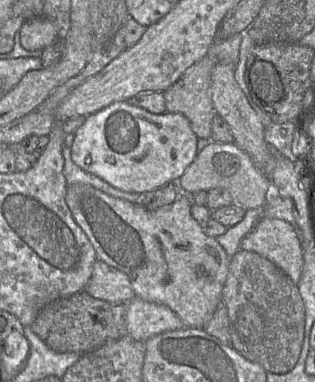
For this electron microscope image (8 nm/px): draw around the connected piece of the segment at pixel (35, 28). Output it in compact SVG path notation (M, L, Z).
M44 17L26 21L18 33L22 47L28 51L43 50L60 40L56 24Z

